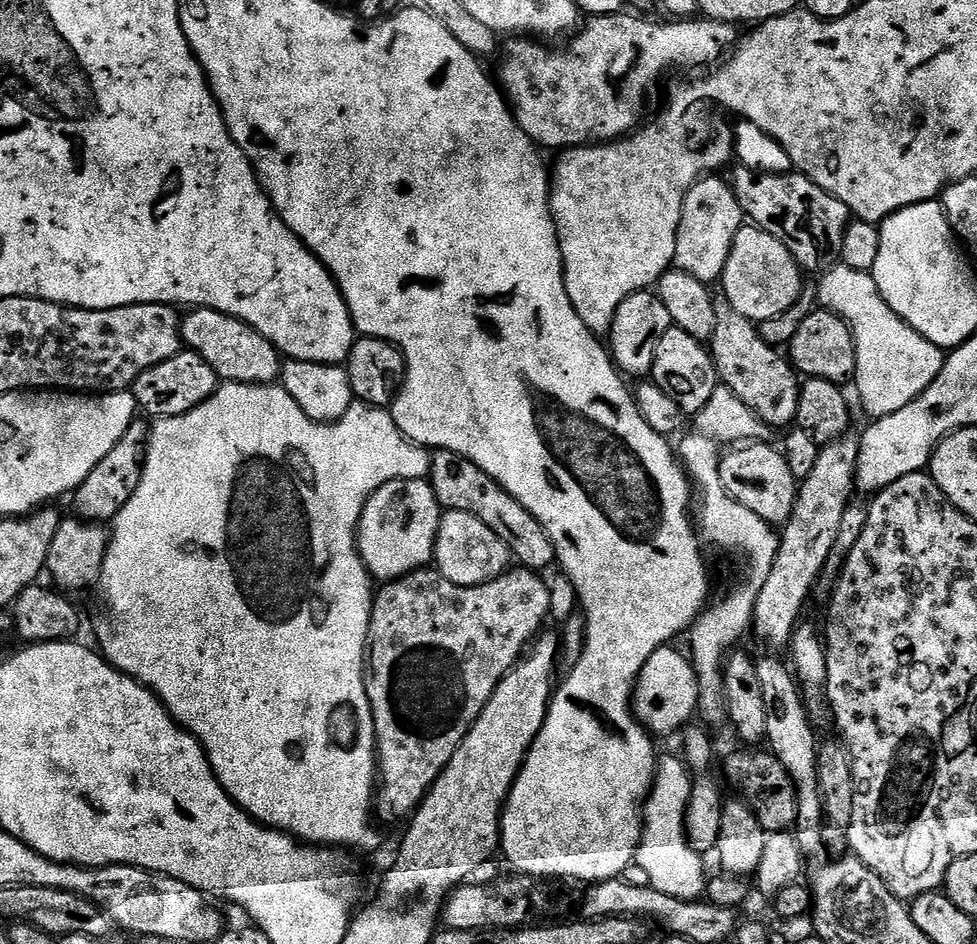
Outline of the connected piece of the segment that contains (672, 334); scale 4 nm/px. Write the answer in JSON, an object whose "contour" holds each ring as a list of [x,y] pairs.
{"contour":[[[675,326],[666,330],[666,334],[662,334],[662,342],[658,342],[658,351],[654,354],[654,366],[652,367],[650,380],[655,387],[662,390],[662,394],[674,398],[674,402],[678,402],[678,406],[686,414],[700,412],[710,401],[711,395],[718,387],[716,363],[712,360],[711,351],[701,341],[695,340],[690,334],[686,334],[686,330]]]}

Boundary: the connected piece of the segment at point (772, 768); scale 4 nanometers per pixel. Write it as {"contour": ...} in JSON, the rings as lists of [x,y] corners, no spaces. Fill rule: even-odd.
{"contour":[[[744,750],[736,752],[724,764],[728,780],[737,788],[739,799],[754,810],[758,822],[762,822],[765,832],[787,832],[795,825],[798,814],[798,794],[790,774],[768,750]]]}

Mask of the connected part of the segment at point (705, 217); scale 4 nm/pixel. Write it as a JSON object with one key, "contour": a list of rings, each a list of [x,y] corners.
{"contour":[[[716,174],[706,176],[689,190],[684,199],[676,234],[675,267],[709,286],[715,285],[715,280],[717,283],[723,277],[734,238],[746,224],[735,187],[729,181],[727,184],[726,181],[719,180],[720,178]]]}

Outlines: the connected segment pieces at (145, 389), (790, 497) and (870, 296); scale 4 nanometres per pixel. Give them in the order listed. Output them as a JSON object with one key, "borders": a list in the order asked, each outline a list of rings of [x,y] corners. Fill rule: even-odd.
{"borders":[[[[182,350],[174,358],[146,370],[132,384],[131,393],[136,398],[136,407],[152,418],[181,416],[194,410],[216,393],[218,377],[216,371],[197,352]]],[[[752,442],[747,446],[737,447],[737,452],[729,454],[719,461],[720,481],[728,494],[738,501],[746,510],[754,510],[758,518],[767,524],[783,526],[788,523],[798,491],[798,481],[790,474],[783,451],[779,447],[771,448],[763,442]]],[[[837,266],[818,280],[818,304],[848,324],[856,343],[854,385],[869,417],[879,418],[910,406],[938,378],[946,359],[945,349],[934,346],[914,330],[882,298],[871,272]]]]}

